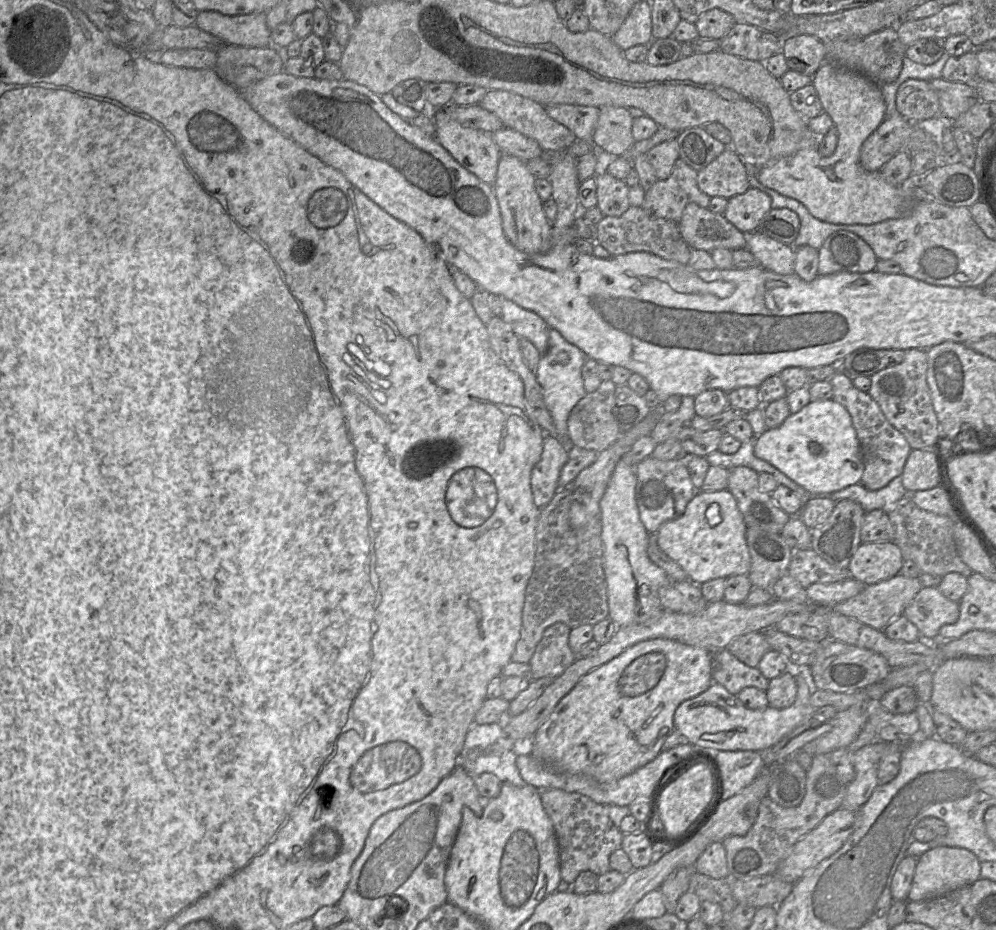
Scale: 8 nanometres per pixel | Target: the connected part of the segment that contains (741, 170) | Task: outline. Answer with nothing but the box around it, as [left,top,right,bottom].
[697,146,750,199]

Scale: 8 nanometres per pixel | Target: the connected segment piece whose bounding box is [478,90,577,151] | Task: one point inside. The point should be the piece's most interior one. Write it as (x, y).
(528, 117)

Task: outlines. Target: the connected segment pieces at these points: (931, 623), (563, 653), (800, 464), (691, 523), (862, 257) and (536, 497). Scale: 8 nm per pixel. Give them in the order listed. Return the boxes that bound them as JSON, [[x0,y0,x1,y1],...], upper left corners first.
[[903,586,959,641],[529,622,577,680],[753,399,864,496],[655,490,751,585],[818,230,878,276],[531,435,568,509]]

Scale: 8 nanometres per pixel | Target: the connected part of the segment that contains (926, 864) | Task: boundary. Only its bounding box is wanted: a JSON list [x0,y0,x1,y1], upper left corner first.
[907,847,980,902]

